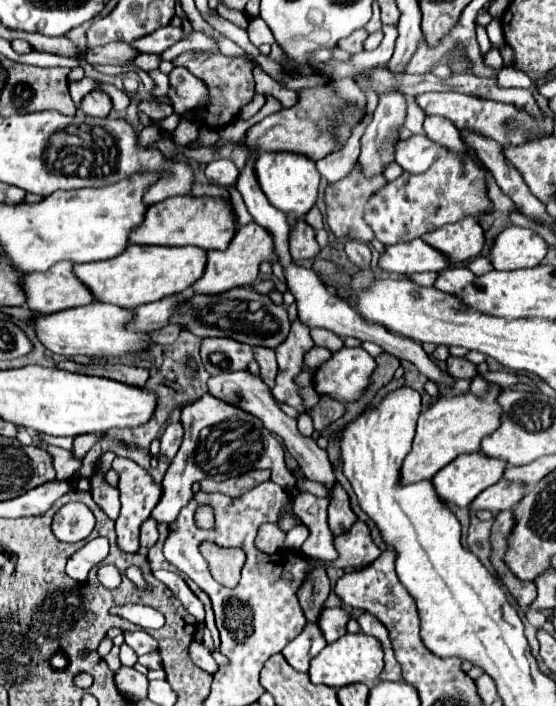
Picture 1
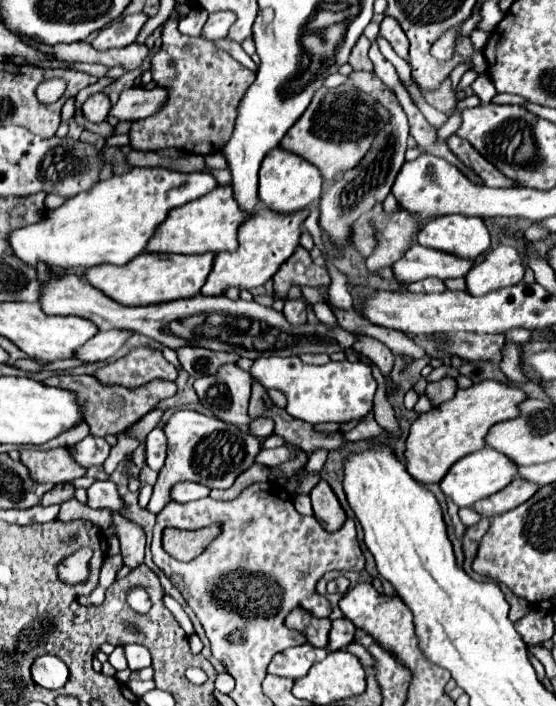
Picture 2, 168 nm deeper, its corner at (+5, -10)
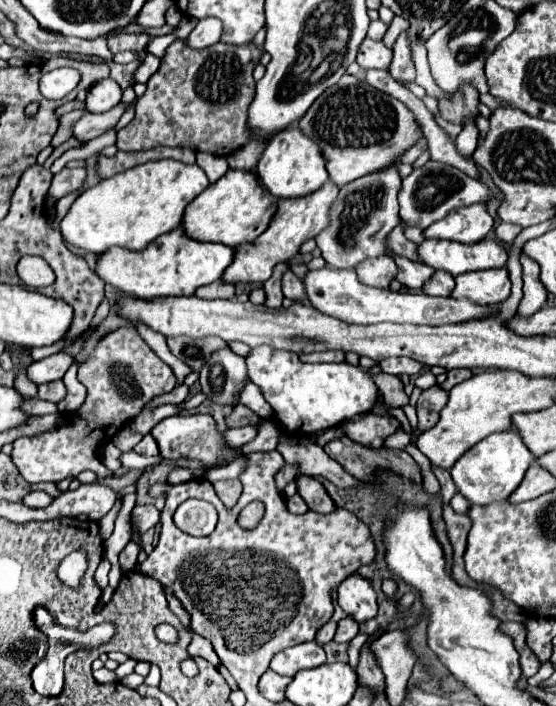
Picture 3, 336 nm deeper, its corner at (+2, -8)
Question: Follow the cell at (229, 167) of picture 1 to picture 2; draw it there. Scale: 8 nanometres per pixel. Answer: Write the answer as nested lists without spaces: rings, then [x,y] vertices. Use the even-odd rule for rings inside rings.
[[[133,168],[123,176],[113,176],[109,180],[97,182],[89,192],[81,192],[75,198],[67,200],[57,210],[51,210],[43,218],[43,222],[11,232],[9,242],[13,244],[15,256],[19,256],[29,266],[35,266],[39,260],[45,264],[61,266],[61,268],[75,268],[75,266],[91,268],[97,264],[123,266],[145,250],[149,238],[163,224],[169,210],[183,206],[183,204],[211,192],[211,188],[215,188],[215,186],[217,186],[215,178],[205,171],[183,174],[183,172],[175,172],[175,170],[167,170],[167,168]]]

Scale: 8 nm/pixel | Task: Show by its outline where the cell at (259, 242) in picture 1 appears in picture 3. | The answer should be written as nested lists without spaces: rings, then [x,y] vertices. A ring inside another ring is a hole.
[[[326,182],[318,192],[304,196],[304,198],[294,198],[294,200],[282,200],[278,202],[278,210],[274,218],[270,220],[270,226],[258,240],[250,244],[242,244],[234,248],[234,260],[222,274],[222,282],[226,284],[262,284],[272,276],[272,268],[278,262],[286,262],[294,258],[300,252],[300,246],[314,238],[326,224],[328,224],[328,208],[334,202],[338,194],[338,186],[332,182]]]

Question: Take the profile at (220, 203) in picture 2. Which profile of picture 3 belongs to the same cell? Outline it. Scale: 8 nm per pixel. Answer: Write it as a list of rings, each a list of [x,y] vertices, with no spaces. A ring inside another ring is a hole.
[[[228,170],[218,182],[210,184],[190,206],[186,206],[186,218],[182,218],[182,230],[188,238],[200,242],[218,242],[236,248],[244,242],[256,240],[268,226],[276,212],[276,198],[262,186],[254,172]]]

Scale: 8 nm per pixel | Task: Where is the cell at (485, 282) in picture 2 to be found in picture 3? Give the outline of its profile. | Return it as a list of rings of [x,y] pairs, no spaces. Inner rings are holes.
[[[490,268],[456,276],[452,298],[470,298],[476,304],[500,304],[510,296],[508,268]]]

